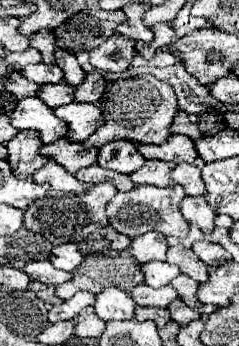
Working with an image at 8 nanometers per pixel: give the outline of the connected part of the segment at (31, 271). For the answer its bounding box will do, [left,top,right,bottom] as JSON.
[23,260,71,286]

